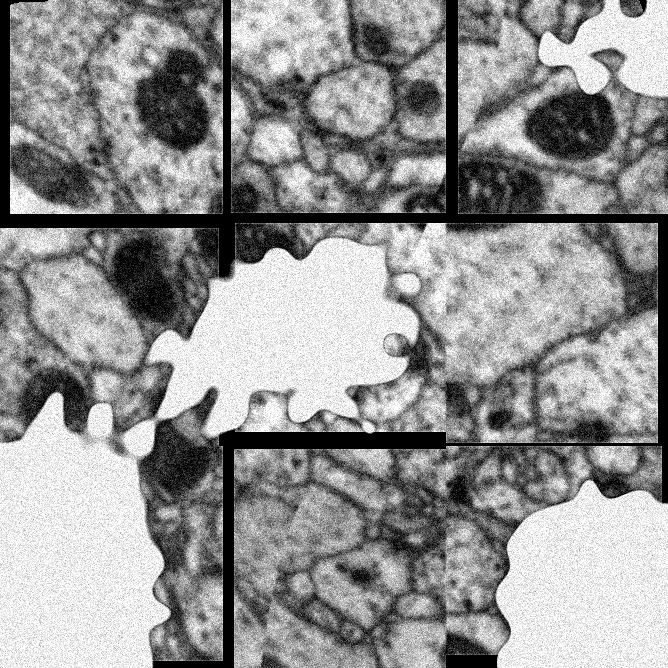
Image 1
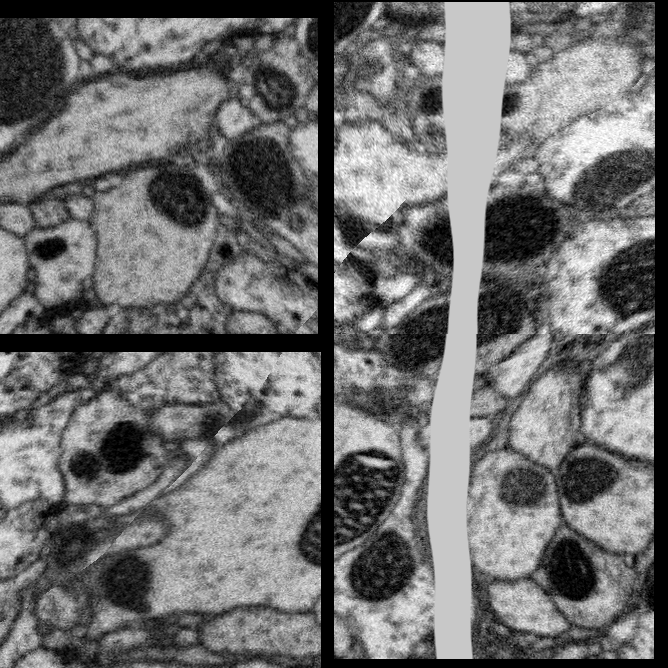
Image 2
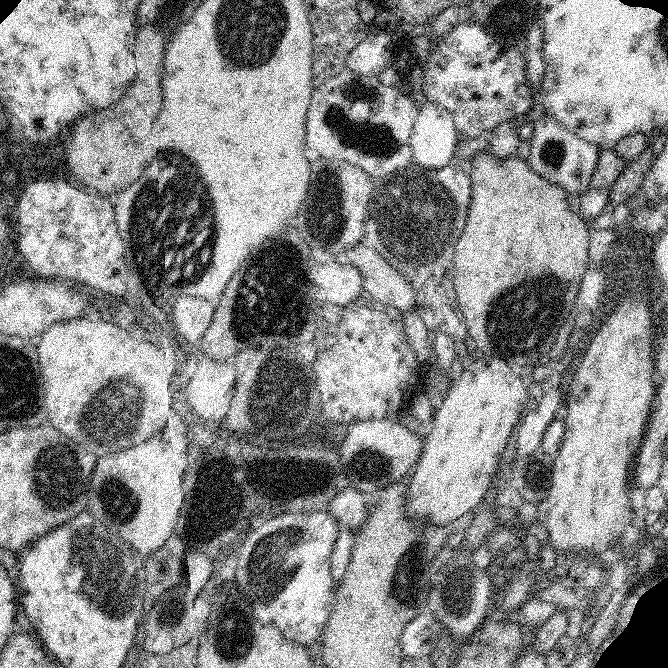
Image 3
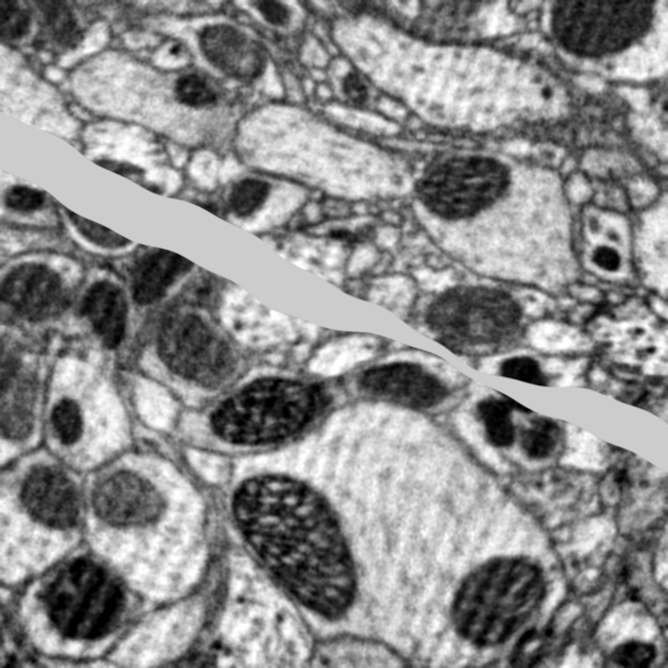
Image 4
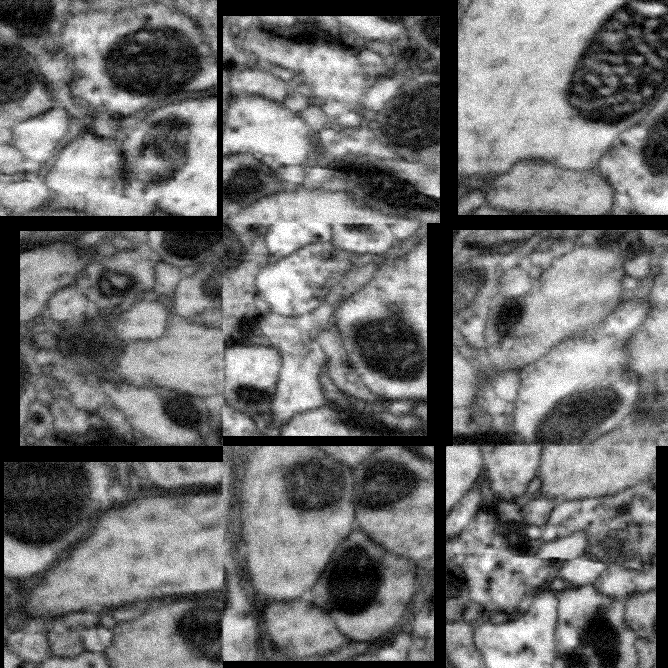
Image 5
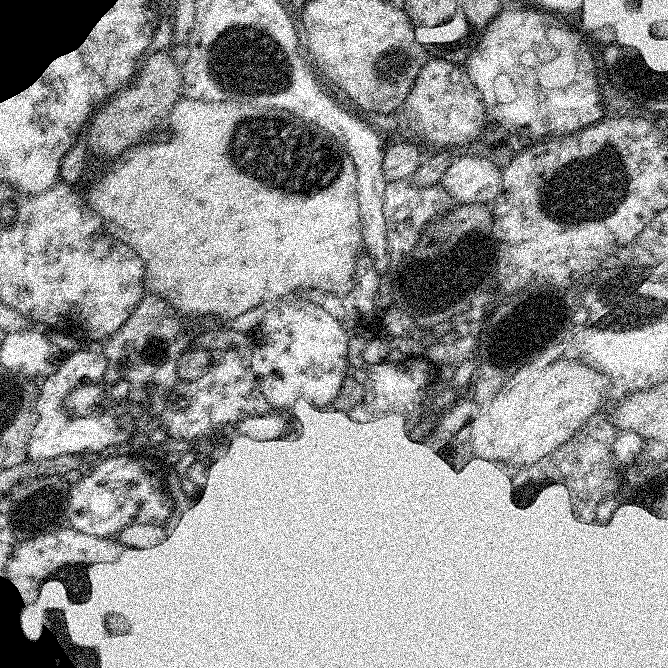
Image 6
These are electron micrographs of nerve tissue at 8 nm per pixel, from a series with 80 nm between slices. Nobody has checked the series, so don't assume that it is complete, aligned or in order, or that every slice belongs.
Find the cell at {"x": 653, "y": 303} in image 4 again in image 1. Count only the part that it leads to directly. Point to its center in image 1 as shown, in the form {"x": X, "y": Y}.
{"x": 414, "y": 604}

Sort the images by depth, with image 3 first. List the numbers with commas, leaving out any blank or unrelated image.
3, 4, 5, 2, 6, 1

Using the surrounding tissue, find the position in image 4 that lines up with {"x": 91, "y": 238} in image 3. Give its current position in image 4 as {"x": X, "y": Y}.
{"x": 269, "y": 621}

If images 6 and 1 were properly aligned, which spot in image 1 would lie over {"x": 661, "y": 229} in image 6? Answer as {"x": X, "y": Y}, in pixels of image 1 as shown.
{"x": 85, "y": 116}

